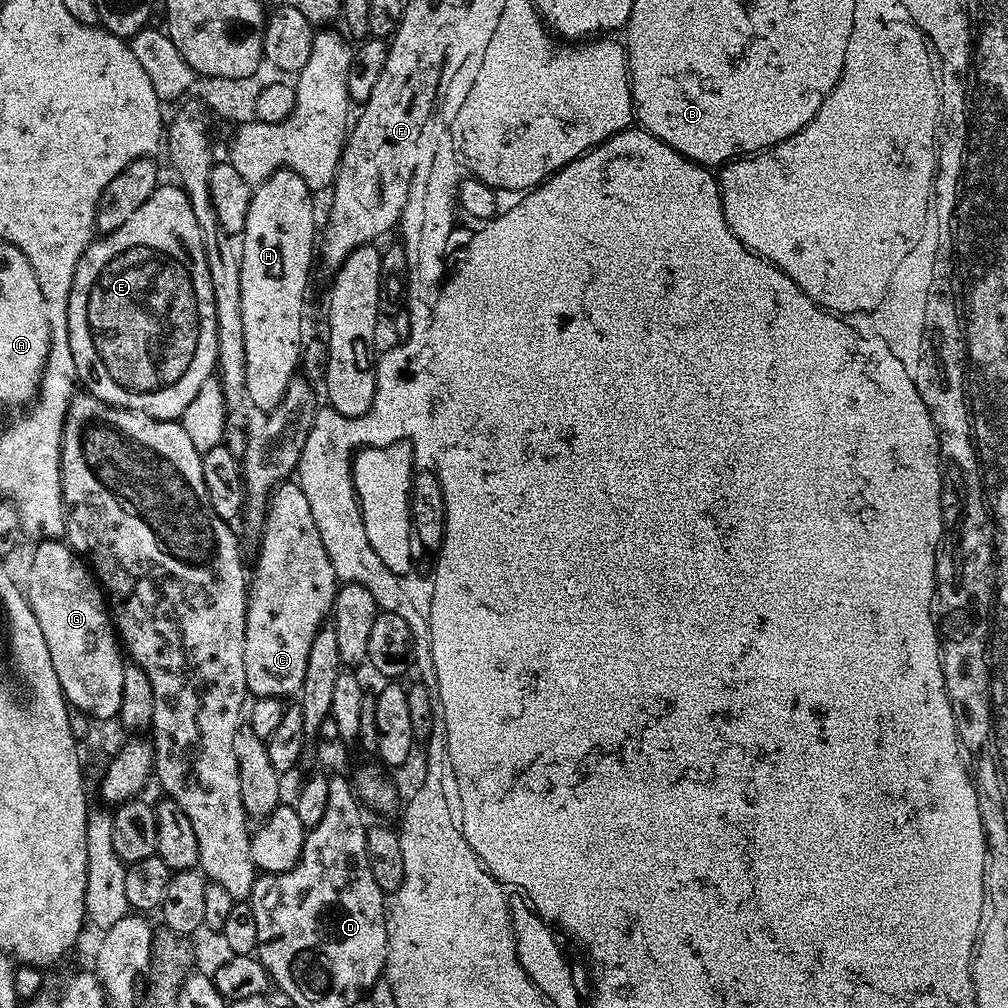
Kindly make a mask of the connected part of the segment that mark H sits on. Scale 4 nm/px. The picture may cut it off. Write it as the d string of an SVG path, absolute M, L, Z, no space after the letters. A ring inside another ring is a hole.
M275 172L273 176L271 176L266 183L259 185L252 193L252 205L250 206L250 214L246 218L246 226L244 227L242 233L242 241L244 240L244 248L242 244L242 255L240 257L240 261L242 262L242 322L246 326L246 396L249 396L252 399L252 404L256 408L261 408L264 411L264 414L271 414L275 411L276 407L282 402L284 395L286 394L286 390L290 386L290 382L294 379L297 379L298 372L296 372L296 367L300 364L300 351L304 348L304 299L308 296L308 279L312 276L312 256L314 260L314 253L318 248L318 224L316 228L316 208L312 205L312 199L314 199L314 193L312 189L306 186L306 182L300 177L298 174L294 174L293 172Z

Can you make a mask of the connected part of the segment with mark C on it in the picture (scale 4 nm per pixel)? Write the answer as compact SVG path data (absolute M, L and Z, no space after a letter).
M285 482L272 494L268 504L268 520L262 533L260 561L256 564L256 577L250 580L248 621L246 622L246 682L249 693L261 700L295 697L306 682L306 666L310 666L310 650L314 638L331 617L341 581L336 579L334 562L322 542L322 534L314 522L314 510L300 489L299 483Z

